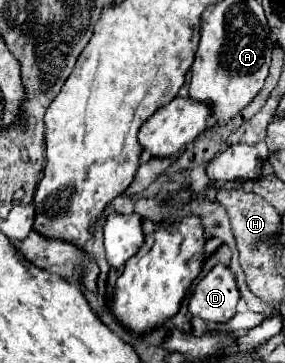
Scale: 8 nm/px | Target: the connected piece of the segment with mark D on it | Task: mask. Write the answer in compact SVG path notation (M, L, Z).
M216 264L192 290L188 312L200 316L206 324L226 324L236 314L238 298L240 294L230 268Z

